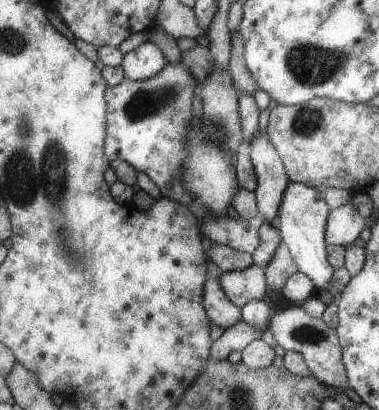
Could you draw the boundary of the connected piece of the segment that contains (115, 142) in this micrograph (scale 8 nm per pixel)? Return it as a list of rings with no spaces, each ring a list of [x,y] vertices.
[[[181,61],[167,62],[150,79],[134,81],[125,77],[122,79],[122,83],[110,87],[110,143],[105,143],[106,157],[110,157],[111,162],[115,159],[126,161],[135,167],[138,173],[146,173],[146,177],[154,182],[162,196],[166,199],[178,199],[181,204],[186,203],[187,206],[196,203],[196,201],[190,195],[190,191],[188,193],[184,191],[182,181],[180,181],[180,173],[178,173],[180,165],[176,165],[176,163],[180,161],[180,155],[182,155],[182,139],[184,139],[184,133],[187,134],[190,121],[194,117],[199,93],[200,83],[198,79]]]

